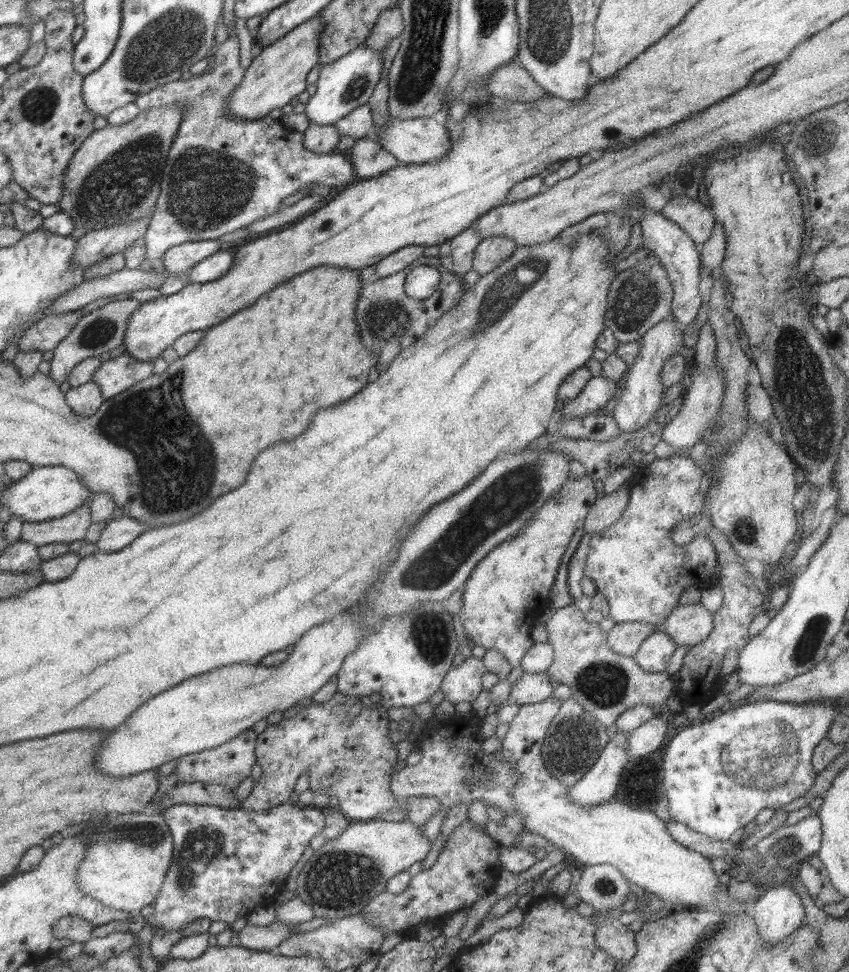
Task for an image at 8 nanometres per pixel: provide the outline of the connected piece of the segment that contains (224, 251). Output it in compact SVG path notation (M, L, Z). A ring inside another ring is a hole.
M223 247L200 260L186 272L187 283L205 283L218 280L228 271L233 255L233 251Z

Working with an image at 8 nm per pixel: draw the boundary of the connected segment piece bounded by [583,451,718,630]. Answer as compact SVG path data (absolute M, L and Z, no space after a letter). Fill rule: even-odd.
M677 451L670 457L661 459L655 458L648 465L642 466L641 470L643 471L643 474L641 474L641 478L639 478L639 486L637 486L637 484L630 486L630 496L628 497L627 505L625 506L621 517L619 517L614 524L607 527L603 533L590 537L589 547L587 547L587 557L585 557L585 567L583 567L583 574L594 582L596 590L604 596L604 599L608 604L608 616L614 621L614 623L643 622L643 624L651 624L651 626L659 627L660 629L658 630L661 630L665 624L667 615L672 611L672 608L678 604L677 599L681 592L683 592L683 588L690 584L693 584L700 589L712 585L709 574L714 572L714 568L718 564L718 558L714 547L711 544L712 542L705 535L699 534L699 536L695 536L691 540L688 540L686 542L687 544L683 546L675 545L670 537L670 533L673 531L673 527L675 527L677 523L687 521L687 519L691 521L693 517L701 515L701 511L703 511L703 496L705 495L702 491L702 470L687 456L686 452L680 451Z

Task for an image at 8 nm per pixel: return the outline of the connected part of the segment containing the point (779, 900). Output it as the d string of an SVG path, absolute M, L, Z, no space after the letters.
M787 884L763 888L751 912L764 945L783 940L804 922L800 896Z

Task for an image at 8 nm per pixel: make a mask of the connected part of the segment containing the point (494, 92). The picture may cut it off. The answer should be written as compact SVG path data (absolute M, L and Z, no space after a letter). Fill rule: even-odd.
M515 58L508 63L501 64L489 76L485 88L491 97L503 97L508 101L531 102L547 94Z

